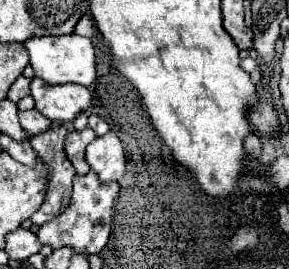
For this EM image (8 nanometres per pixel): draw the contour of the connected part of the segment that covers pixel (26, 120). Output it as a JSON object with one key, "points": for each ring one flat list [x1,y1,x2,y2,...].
{"points":[[37,109,19,111,19,121,21,121,21,125,23,125,23,129,25,129,25,133,27,133,29,137,45,131,45,129,51,125,51,121,45,119,41,113,37,113]]}

